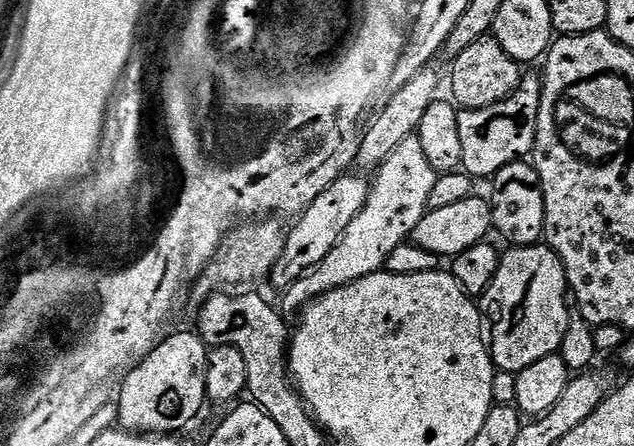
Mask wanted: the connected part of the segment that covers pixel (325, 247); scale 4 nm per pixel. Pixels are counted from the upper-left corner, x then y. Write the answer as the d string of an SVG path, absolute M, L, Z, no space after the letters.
M347 172L335 182L320 196L316 197L310 207L301 214L297 215L294 228L290 228L287 238L286 247L280 256L280 260L274 266L269 281L275 282L281 288L289 288L296 280L304 278L308 271L316 268L336 248L336 244L344 236L348 224L356 220L356 216L364 208L364 204L370 195L371 183L362 178L363 175L358 172Z

